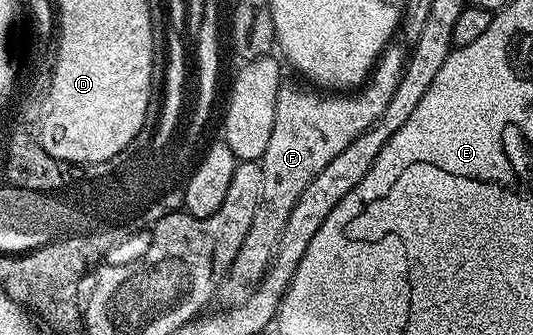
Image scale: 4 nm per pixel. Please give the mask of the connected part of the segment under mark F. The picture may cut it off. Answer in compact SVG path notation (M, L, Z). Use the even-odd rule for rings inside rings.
M405 45L402 46L387 46L379 56L373 74L363 86L353 92L319 92L301 81L283 81L276 96L276 120L272 124L272 137L269 138L268 148L264 148L260 159L264 172L264 192L260 192L260 204L256 208L256 216L252 216L248 236L244 236L244 244L240 244L236 260L232 260L232 268L218 287L217 297L223 298L227 307L236 306L247 298L266 275L266 269L270 267L278 251L280 236L284 236L284 224L288 224L288 216L292 216L292 208L296 208L296 200L300 200L300 192L304 192L304 188L308 188L308 184L312 184L312 180L320 172L324 172L324 167L339 152L344 152L348 144L352 144L352 140L356 140L365 130L375 126L380 116L384 116L384 108L392 104L392 92L396 92L396 84L400 84L406 67L408 50Z

